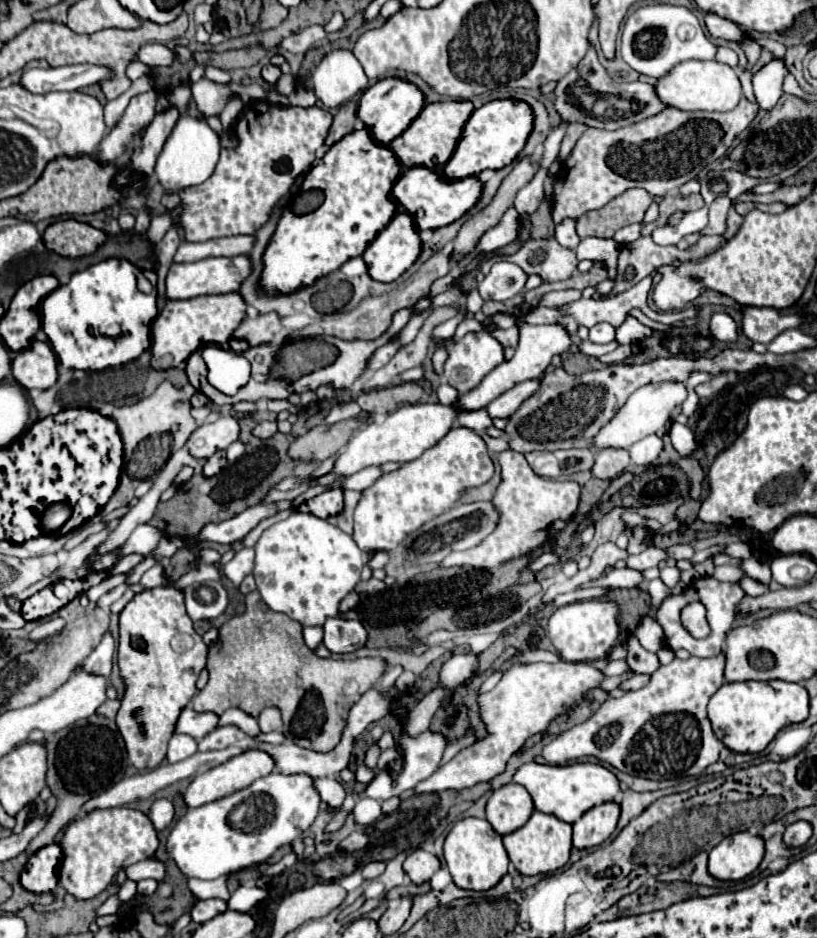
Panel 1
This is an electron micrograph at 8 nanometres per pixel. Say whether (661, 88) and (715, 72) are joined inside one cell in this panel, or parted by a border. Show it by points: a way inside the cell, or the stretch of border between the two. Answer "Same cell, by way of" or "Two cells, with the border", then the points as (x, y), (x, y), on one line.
Same cell, by way of (688, 86)

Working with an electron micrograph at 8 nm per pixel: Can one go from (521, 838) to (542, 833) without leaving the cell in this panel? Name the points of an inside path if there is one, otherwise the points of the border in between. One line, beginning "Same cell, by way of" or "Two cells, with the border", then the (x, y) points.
Same cell, by way of (531, 830)

